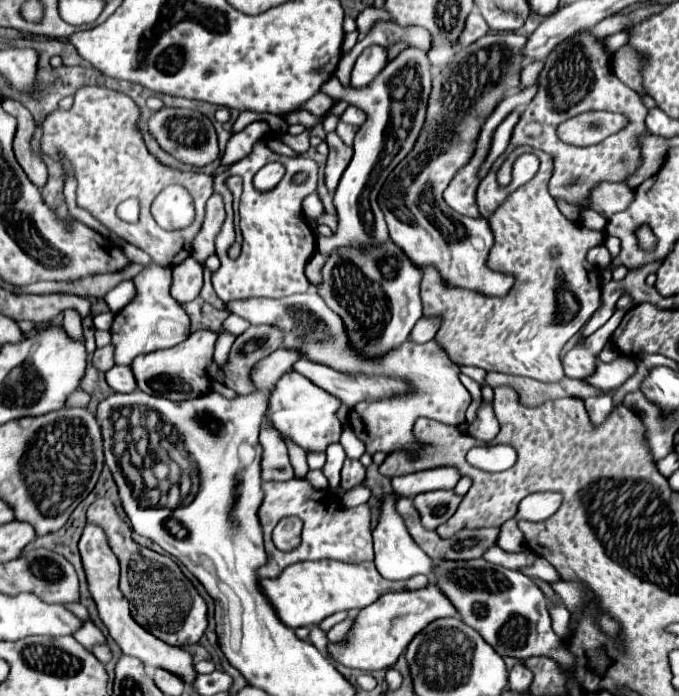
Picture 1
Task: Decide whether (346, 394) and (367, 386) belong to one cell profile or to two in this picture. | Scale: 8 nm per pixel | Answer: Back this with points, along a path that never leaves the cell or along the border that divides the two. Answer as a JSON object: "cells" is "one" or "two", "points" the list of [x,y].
{"cells":"one","points":[[356,388]]}

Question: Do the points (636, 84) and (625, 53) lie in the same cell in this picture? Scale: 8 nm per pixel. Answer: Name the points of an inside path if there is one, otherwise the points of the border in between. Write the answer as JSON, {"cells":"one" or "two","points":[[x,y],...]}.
{"cells":"one","points":[[623,70]]}

